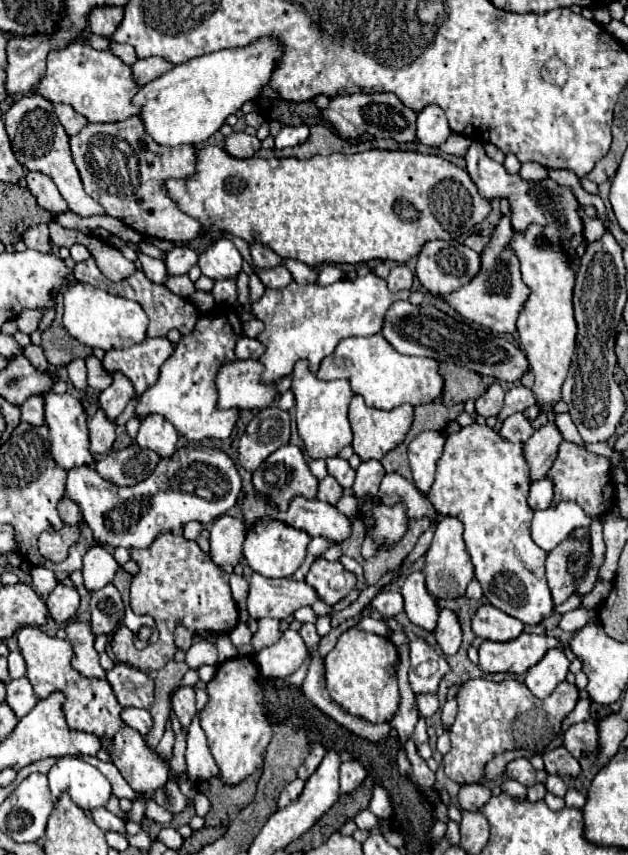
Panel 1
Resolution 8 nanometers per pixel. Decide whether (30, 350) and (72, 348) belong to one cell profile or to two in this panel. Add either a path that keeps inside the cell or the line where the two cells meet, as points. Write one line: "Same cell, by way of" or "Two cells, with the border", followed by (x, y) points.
Two cells, with the border (40, 344), (43, 346), (45, 357), (47, 357), (47, 361), (49, 361), (50, 364)

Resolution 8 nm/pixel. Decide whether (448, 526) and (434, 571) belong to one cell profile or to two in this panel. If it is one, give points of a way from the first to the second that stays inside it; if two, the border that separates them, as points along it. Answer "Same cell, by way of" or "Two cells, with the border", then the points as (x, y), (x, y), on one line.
Same cell, by way of (443, 548)

